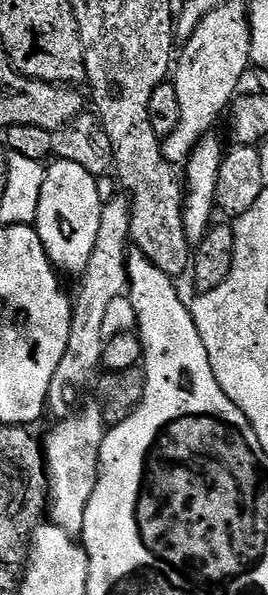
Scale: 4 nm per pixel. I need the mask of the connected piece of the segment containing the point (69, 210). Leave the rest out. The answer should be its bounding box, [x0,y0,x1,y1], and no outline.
[34,158,104,278]

